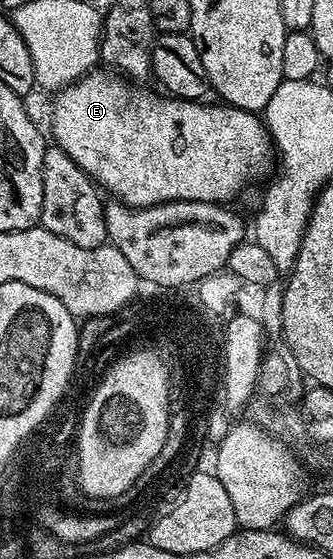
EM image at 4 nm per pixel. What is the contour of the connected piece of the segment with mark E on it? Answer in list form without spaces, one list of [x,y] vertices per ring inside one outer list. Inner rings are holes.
[[[97,68],[92,72],[84,74],[81,79],[77,82],[72,82],[70,86],[64,86],[63,89],[56,91],[55,97],[57,98],[53,102],[53,138],[52,141],[56,145],[63,148],[63,152],[67,152],[67,156],[71,156],[71,160],[75,160],[75,164],[79,164],[79,168],[83,168],[83,172],[89,175],[94,182],[97,183],[98,187],[101,187],[104,191],[110,190],[114,199],[120,200],[125,203],[126,206],[132,206],[134,208],[139,206],[158,206],[164,202],[215,202],[218,204],[229,204],[232,203],[232,198],[248,184],[252,178],[257,178],[260,174],[265,174],[269,169],[274,169],[275,166],[275,145],[273,142],[272,135],[269,134],[269,127],[265,125],[264,121],[254,111],[251,110],[240,110],[238,106],[230,106],[228,104],[216,104],[217,106],[208,106],[208,101],[205,100],[190,100],[187,98],[174,98],[172,96],[166,96],[164,93],[156,94],[153,90],[144,90],[144,85],[138,84],[136,81],[130,80],[116,72],[106,72],[104,69]]]

